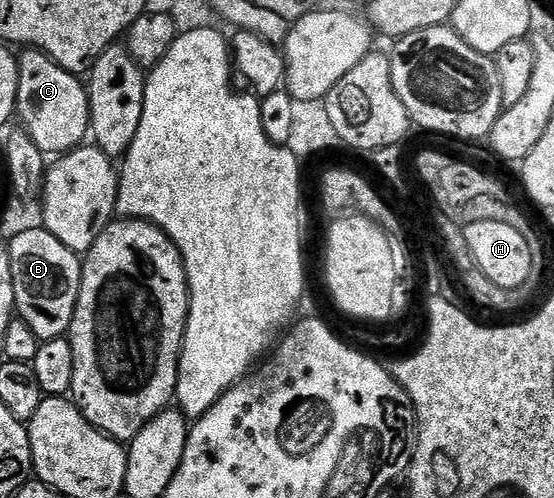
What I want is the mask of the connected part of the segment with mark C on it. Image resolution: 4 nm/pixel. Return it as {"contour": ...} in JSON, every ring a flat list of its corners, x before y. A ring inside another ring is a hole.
{"contour":[[26,47,17,56,19,90,17,91,16,119,35,146,45,154,72,152,89,136,89,94,76,75,59,66,46,52]]}

